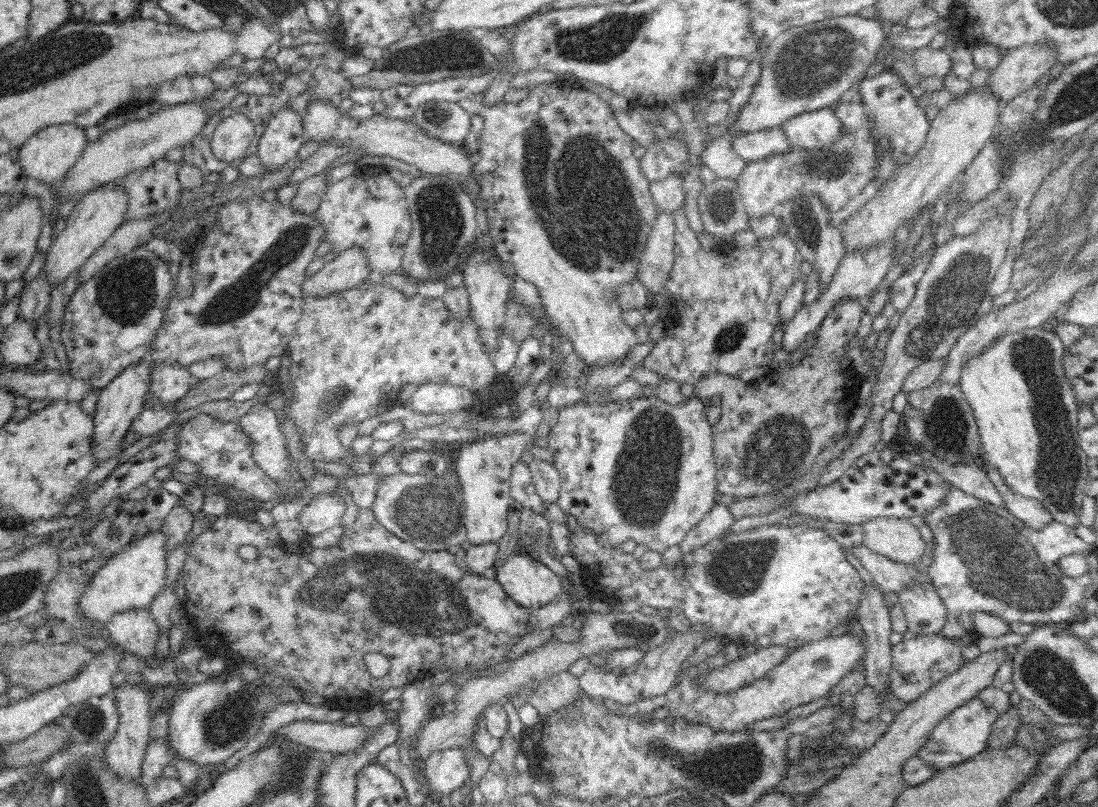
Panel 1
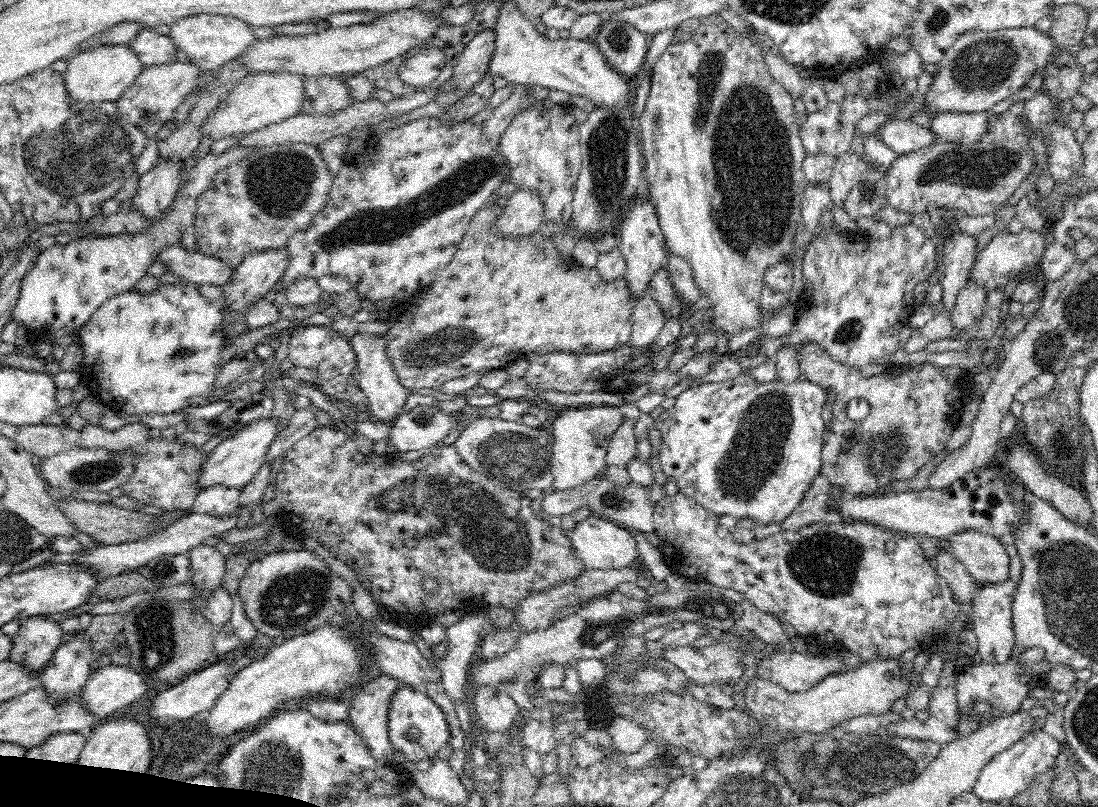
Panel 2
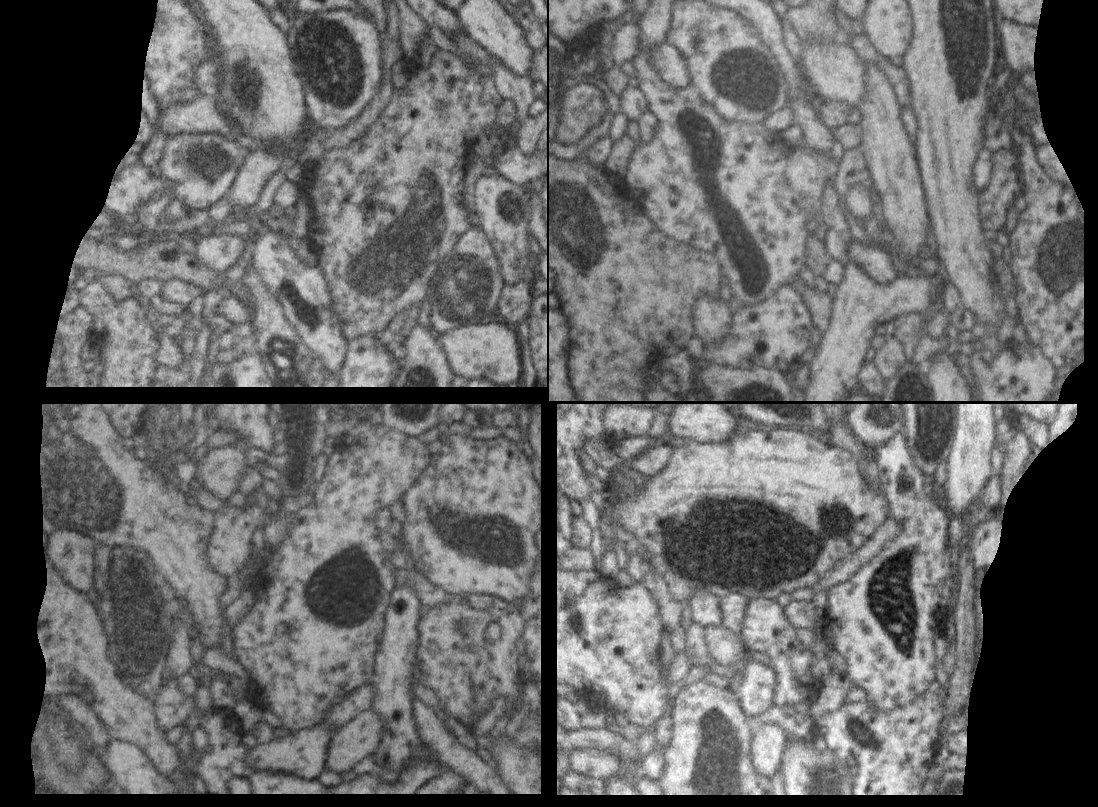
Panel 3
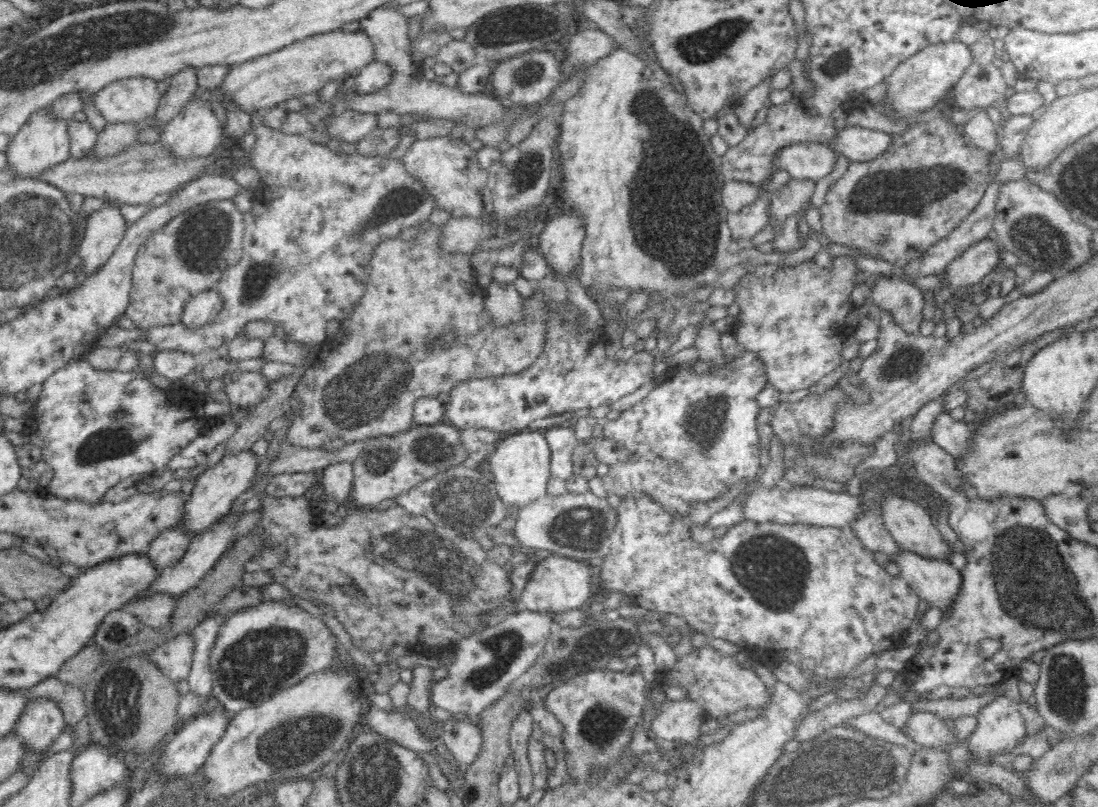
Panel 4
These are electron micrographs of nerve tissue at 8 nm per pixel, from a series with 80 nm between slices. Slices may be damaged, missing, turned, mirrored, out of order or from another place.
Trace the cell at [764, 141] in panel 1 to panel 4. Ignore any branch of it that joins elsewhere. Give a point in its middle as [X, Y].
[805, 161]

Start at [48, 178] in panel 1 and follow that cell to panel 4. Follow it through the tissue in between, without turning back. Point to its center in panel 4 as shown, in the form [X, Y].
[126, 101]

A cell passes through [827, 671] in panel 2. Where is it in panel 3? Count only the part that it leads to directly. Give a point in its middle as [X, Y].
[230, 546]

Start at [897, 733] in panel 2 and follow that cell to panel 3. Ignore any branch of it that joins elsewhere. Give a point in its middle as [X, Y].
[172, 708]

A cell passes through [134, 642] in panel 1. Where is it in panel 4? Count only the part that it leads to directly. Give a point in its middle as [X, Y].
[169, 547]

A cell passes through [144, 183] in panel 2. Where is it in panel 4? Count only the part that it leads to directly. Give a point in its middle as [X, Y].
[105, 228]

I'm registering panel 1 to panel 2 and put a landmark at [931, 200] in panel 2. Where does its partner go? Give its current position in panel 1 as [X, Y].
[787, 207]

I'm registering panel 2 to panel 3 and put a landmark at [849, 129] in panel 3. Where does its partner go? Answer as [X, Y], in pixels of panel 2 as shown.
[345, 81]

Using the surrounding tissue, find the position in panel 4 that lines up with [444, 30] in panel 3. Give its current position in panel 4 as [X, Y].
[210, 555]

